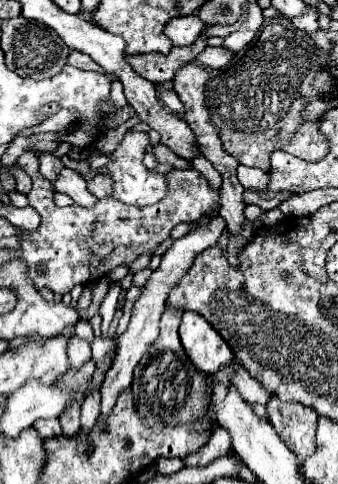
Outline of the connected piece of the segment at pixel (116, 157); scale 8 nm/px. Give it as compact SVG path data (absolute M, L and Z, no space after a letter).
M128 130L122 138L122 142L118 144L118 148L114 152L108 154L110 162L106 164L106 176L114 182L114 192L112 192L112 198L124 202L124 204L132 204L132 206L150 206L150 204L158 204L164 194L166 194L166 176L156 172L156 170L150 170L142 164L142 158L146 154L146 148L150 146L150 138L148 134L144 132L134 132L134 130Z

